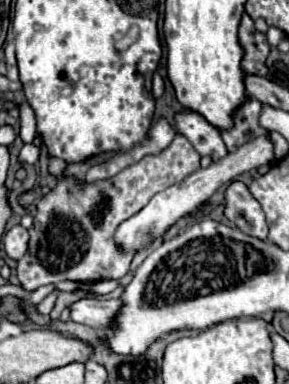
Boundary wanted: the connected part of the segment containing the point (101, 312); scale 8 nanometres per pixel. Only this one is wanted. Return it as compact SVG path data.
M80 298L70 306L70 318L78 324L92 326L94 330L106 330L118 312L116 300L96 300L96 298Z

